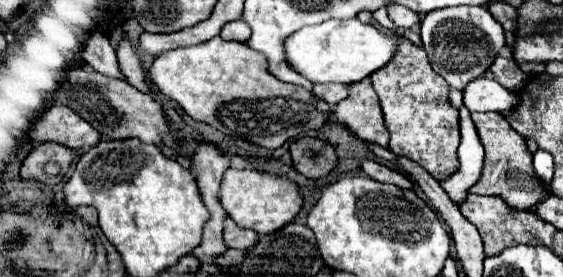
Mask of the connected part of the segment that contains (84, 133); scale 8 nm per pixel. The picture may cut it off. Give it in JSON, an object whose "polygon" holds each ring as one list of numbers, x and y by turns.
{"polygon":[[50,106,34,124,30,138,36,142,58,142,72,150,88,150,100,142,100,134,68,106]]}

